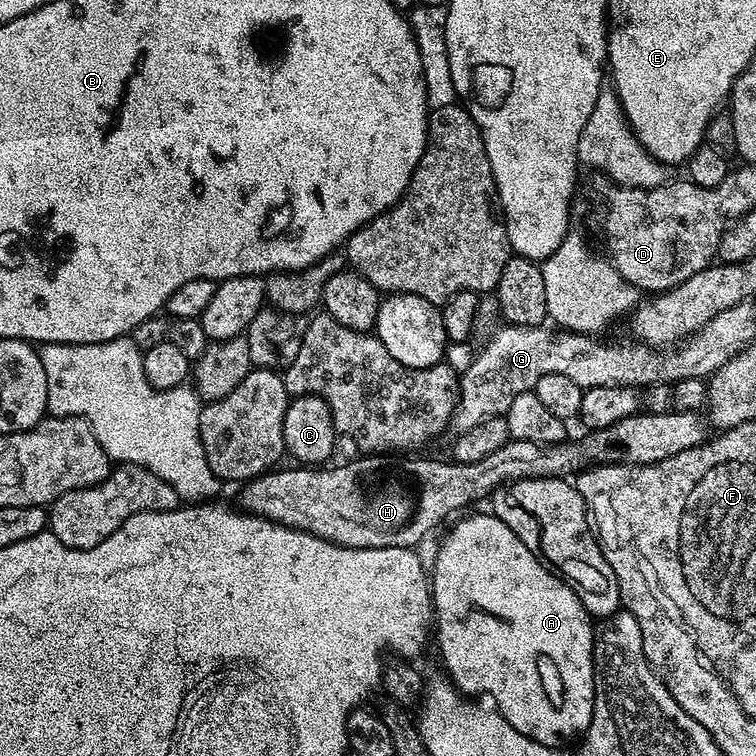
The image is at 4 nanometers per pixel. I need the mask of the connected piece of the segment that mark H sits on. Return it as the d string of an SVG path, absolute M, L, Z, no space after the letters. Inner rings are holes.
M671 410L672 412L646 412L634 416L627 416L622 422L616 422L614 426L609 428L598 428L595 430L585 431L584 437L581 438L577 444L573 442L565 442L562 444L546 444L542 445L538 442L522 442L521 440L514 440L509 438L506 446L501 446L500 449L494 450L494 454L489 454L487 458L482 458L482 462L470 462L469 464L457 464L444 460L404 460L408 458L393 458L388 454L364 454L359 458L361 460L352 460L349 464L340 464L337 468L333 466L291 466L282 472L281 470L273 470L267 472L262 476L256 476L253 480L247 481L243 485L244 488L240 492L239 507L243 511L254 515L261 516L263 520L272 520L275 524L284 524L287 528L297 528L303 532L314 534L323 540L329 540L335 544L341 544L347 548L410 548L415 549L416 543L423 538L427 532L432 532L444 519L447 518L451 512L456 512L459 508L464 508L467 504L472 504L475 500L480 500L487 497L493 490L500 487L502 484L507 484L514 480L525 480L526 478L546 478L547 476L555 476L557 478L568 478L573 474L579 474L585 468L591 468L598 464L653 464L654 462L662 462L666 458L670 458L674 454L682 454L682 450L690 450L694 446L705 443L709 439L710 431L708 432L708 424L703 420L699 411L679 411Z

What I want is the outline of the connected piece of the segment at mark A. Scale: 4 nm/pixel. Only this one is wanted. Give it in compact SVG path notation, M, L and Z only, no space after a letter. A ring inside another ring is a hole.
M468 516L460 520L444 536L440 549L436 552L436 561L430 564L430 591L432 594L432 610L434 613L434 644L440 647L440 656L444 659L447 679L451 680L461 693L469 697L479 697L479 692L485 692L490 699L496 700L494 707L502 713L506 722L518 730L518 734L526 734L534 742L542 742L542 746L564 748L572 739L583 737L592 721L594 698L596 697L596 667L592 665L592 646L594 643L594 620L582 606L578 594L567 580L561 580L535 552L506 526L498 517Z

